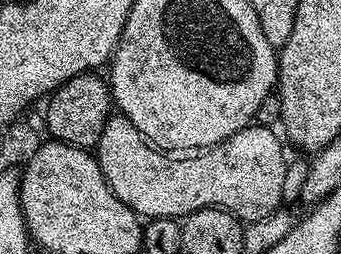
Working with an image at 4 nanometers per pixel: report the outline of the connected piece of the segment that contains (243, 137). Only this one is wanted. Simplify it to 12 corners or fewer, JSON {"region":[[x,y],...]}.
{"region":[[121,113],[96,158],[139,217],[283,206],[279,132],[251,125],[175,157]]}

